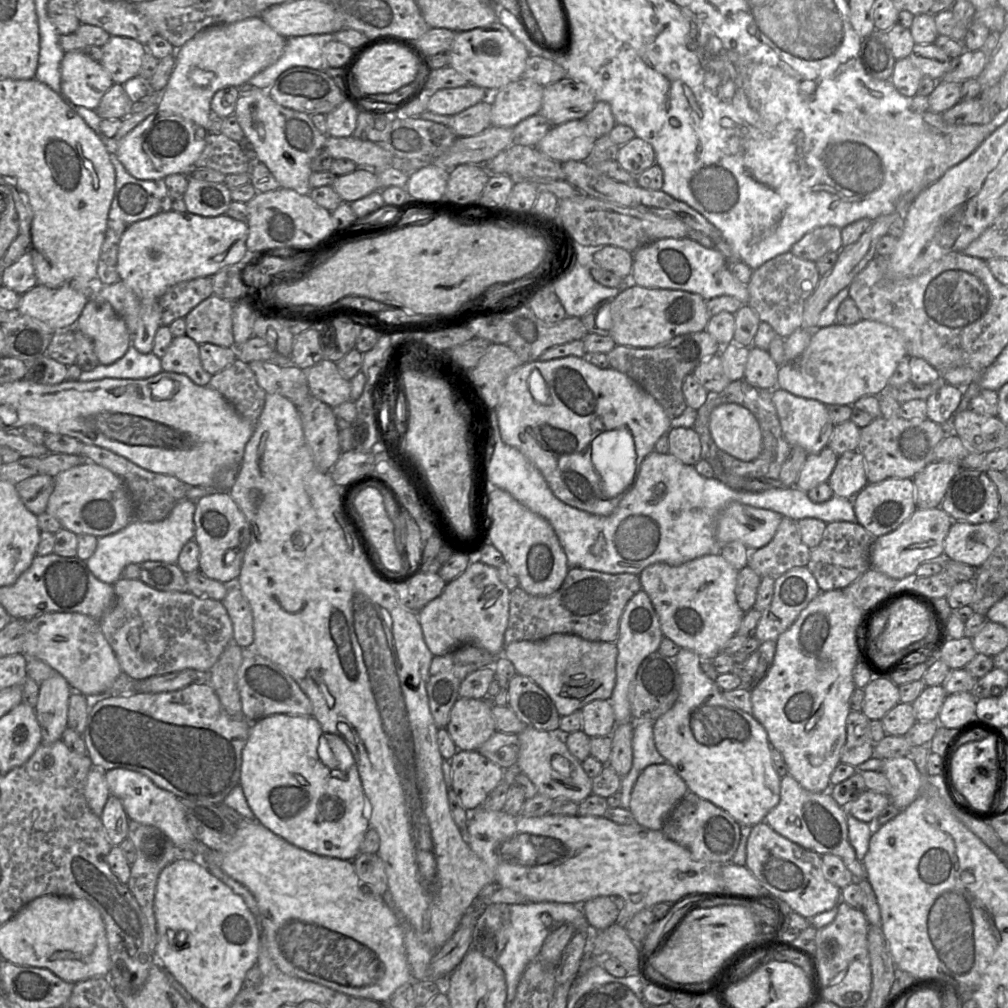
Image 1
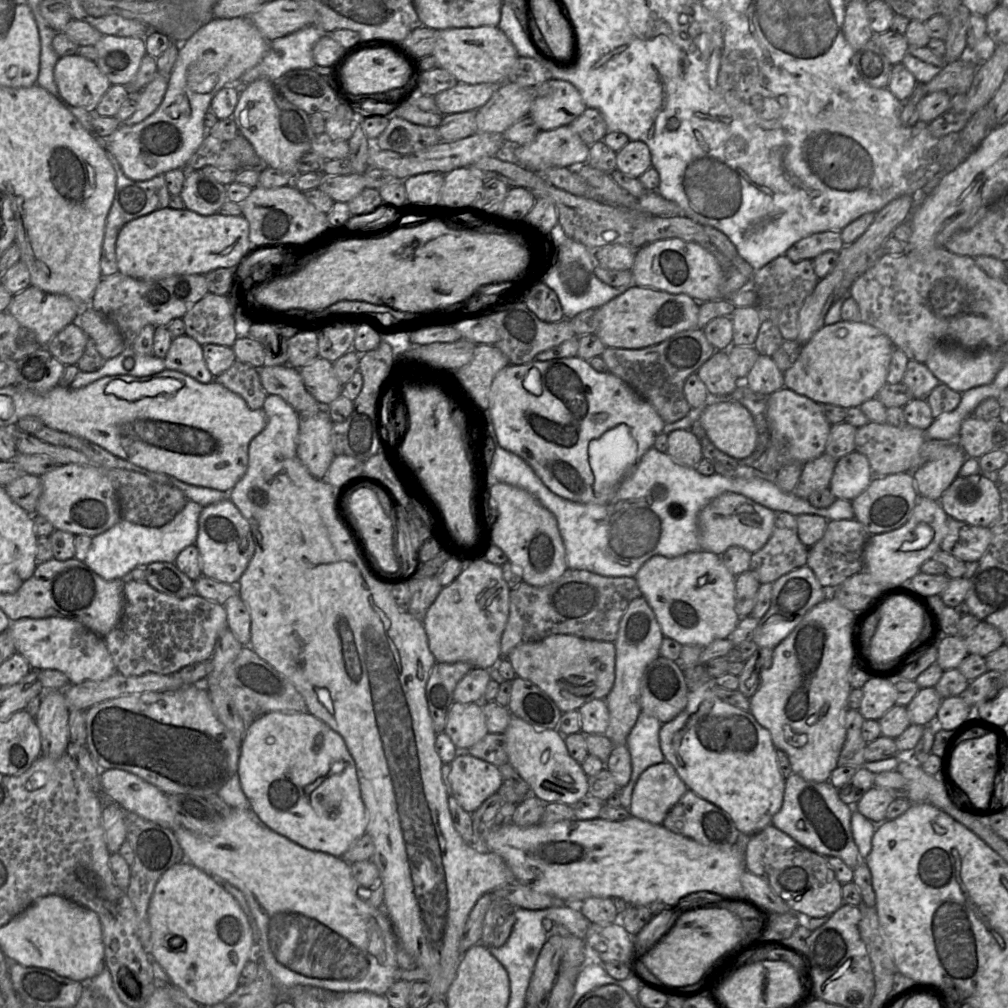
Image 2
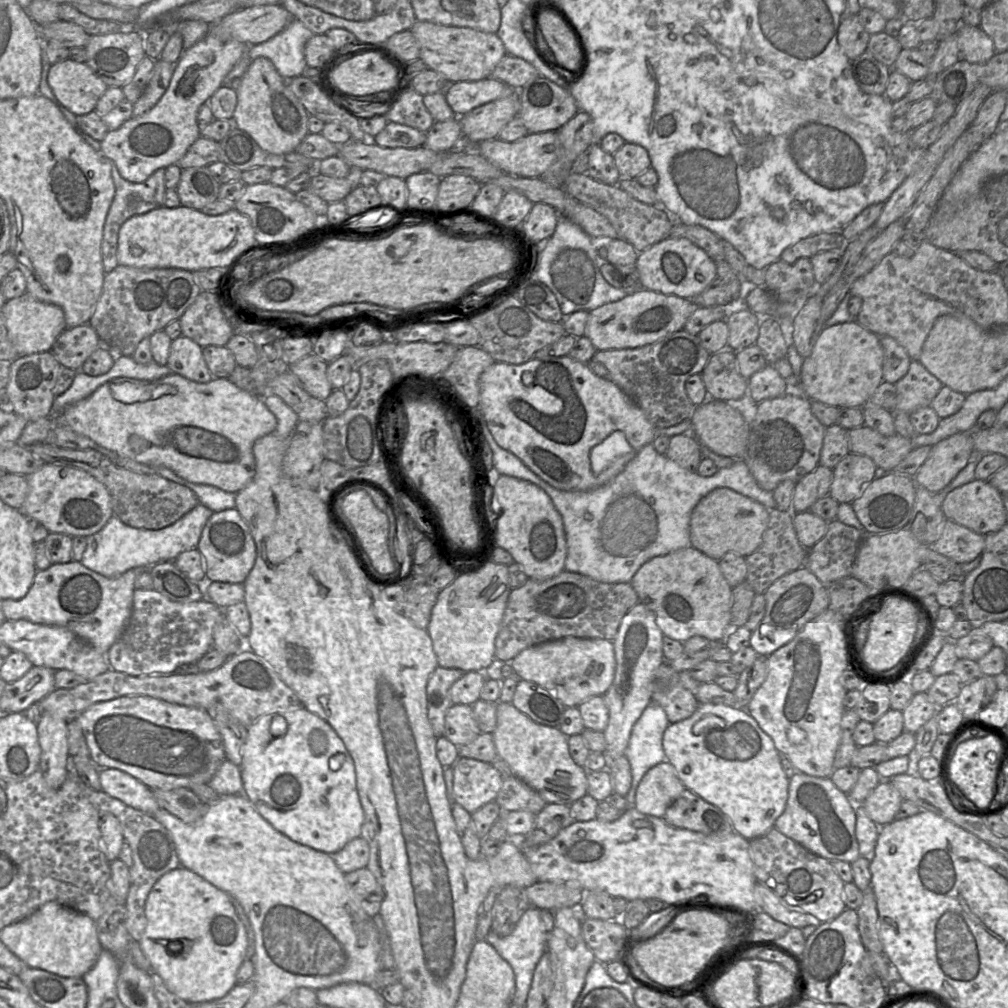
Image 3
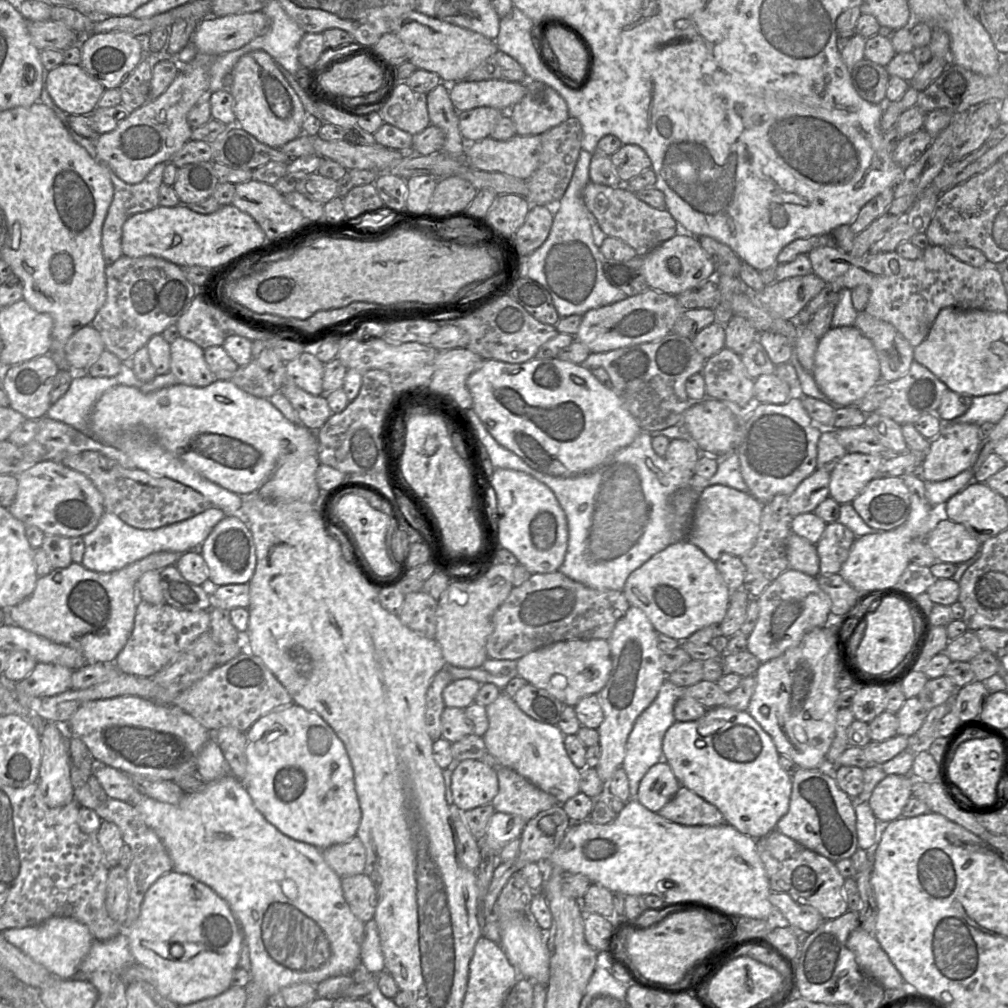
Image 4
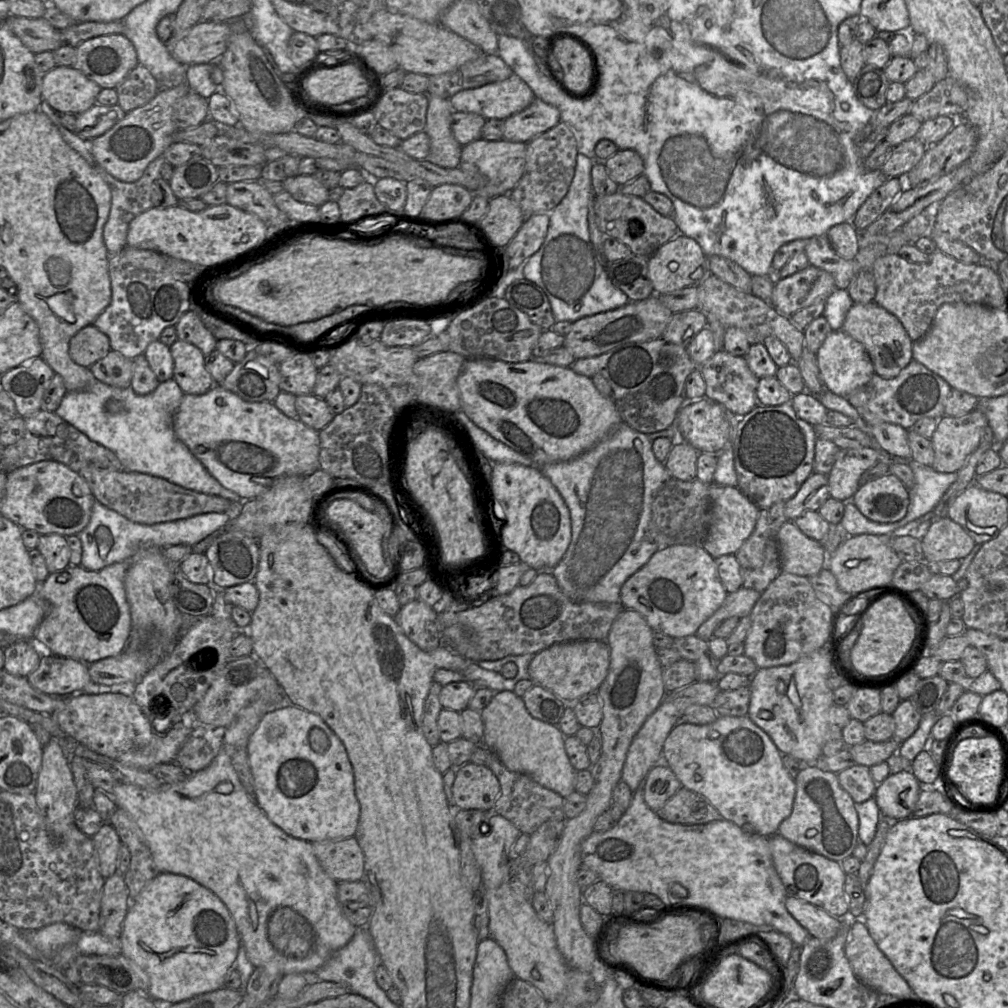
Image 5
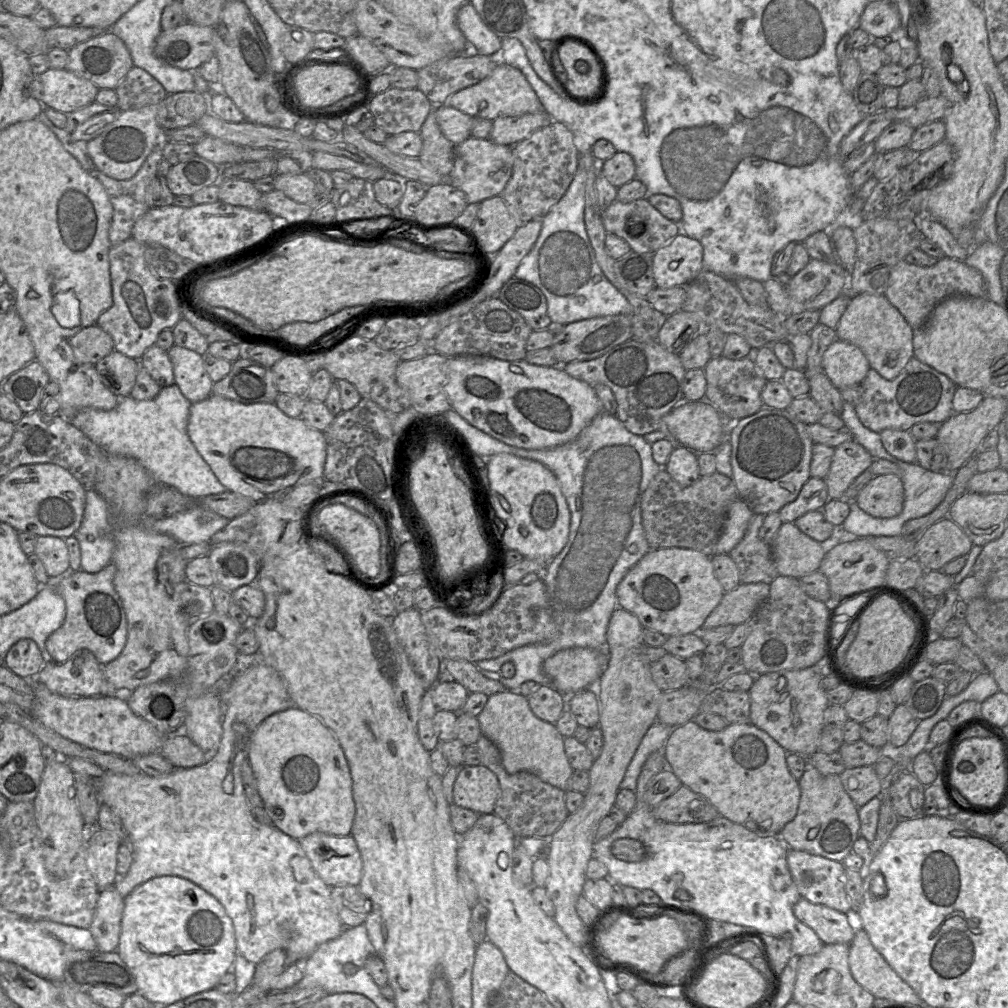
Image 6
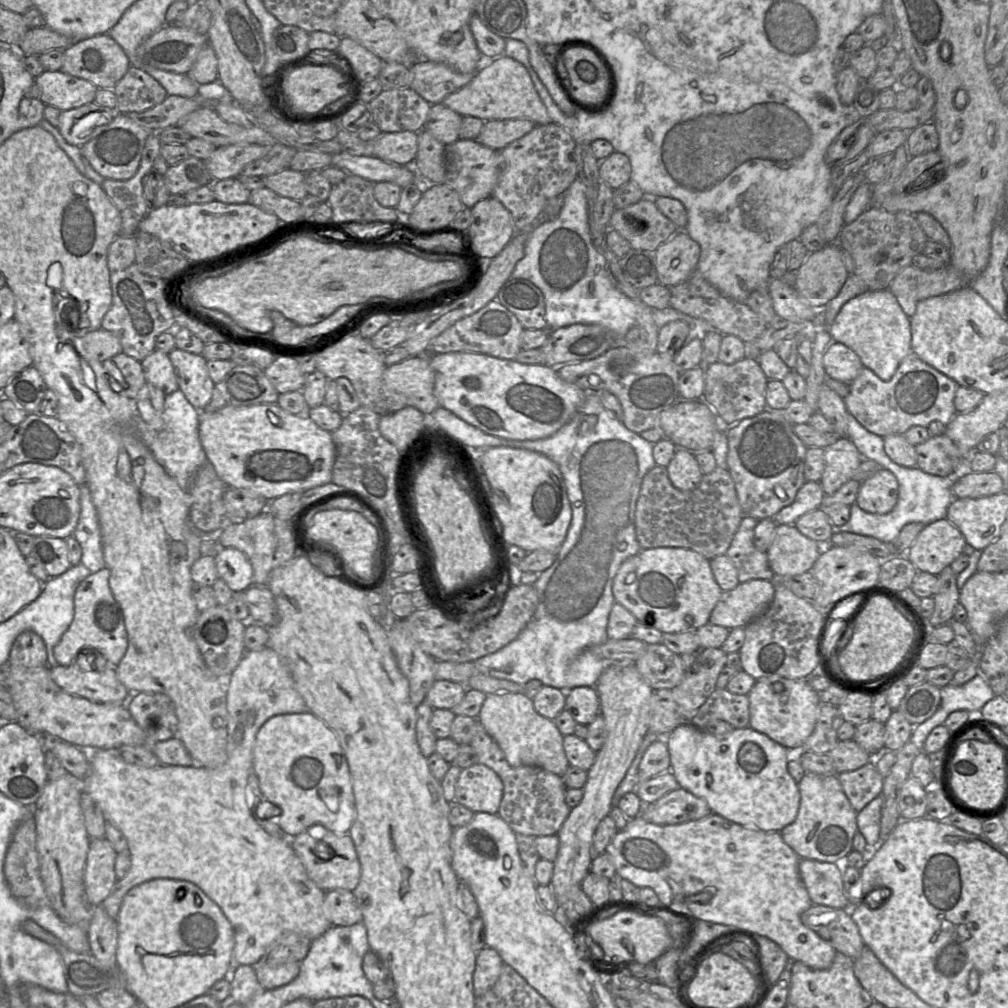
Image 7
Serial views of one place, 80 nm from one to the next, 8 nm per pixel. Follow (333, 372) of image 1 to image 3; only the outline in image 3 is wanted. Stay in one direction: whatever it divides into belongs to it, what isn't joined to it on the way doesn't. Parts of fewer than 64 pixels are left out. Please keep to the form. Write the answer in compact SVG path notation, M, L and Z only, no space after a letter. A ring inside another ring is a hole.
M311 353L294 364L289 365L300 381L301 386L313 397L326 400L333 388L327 378L328 363Z

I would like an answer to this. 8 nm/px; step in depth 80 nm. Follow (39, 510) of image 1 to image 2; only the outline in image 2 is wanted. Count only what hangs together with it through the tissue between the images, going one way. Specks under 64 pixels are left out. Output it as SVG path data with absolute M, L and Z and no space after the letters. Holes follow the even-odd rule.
M24 474L5 486L5 489L10 498L25 511L37 514L38 500L43 491L40 476Z

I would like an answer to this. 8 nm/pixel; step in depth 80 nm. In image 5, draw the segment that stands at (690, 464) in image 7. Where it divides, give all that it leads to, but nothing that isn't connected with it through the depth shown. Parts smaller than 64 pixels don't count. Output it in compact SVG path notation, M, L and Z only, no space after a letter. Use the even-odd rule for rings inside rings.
M688 443L673 444L664 465L671 477L692 481L697 476L698 456L699 452Z

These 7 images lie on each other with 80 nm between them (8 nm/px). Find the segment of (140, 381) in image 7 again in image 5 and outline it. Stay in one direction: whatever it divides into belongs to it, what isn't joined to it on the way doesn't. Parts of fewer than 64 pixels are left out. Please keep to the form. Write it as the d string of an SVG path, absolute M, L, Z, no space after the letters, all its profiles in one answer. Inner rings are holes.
M111 349L105 357L89 368L94 377L101 382L121 388L131 386L133 359L125 357L118 351Z

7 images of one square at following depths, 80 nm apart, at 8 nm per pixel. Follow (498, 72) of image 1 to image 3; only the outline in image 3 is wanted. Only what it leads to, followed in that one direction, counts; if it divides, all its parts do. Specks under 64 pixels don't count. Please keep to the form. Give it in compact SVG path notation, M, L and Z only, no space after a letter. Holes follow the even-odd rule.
M418 20L409 30L419 43L420 59L429 69L443 74L451 83L490 77L496 65L507 54L496 33Z

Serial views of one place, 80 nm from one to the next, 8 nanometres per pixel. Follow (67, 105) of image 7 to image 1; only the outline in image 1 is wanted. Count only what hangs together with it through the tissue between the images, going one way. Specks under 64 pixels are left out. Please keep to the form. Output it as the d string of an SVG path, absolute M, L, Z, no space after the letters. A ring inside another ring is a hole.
M81 52L65 53L61 62L61 89L74 104L96 110L113 84L99 62Z

